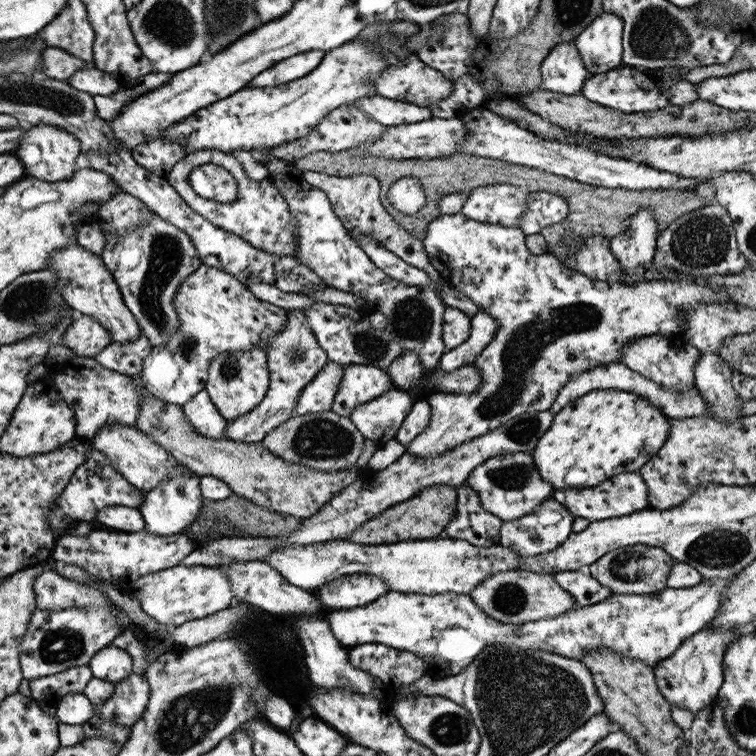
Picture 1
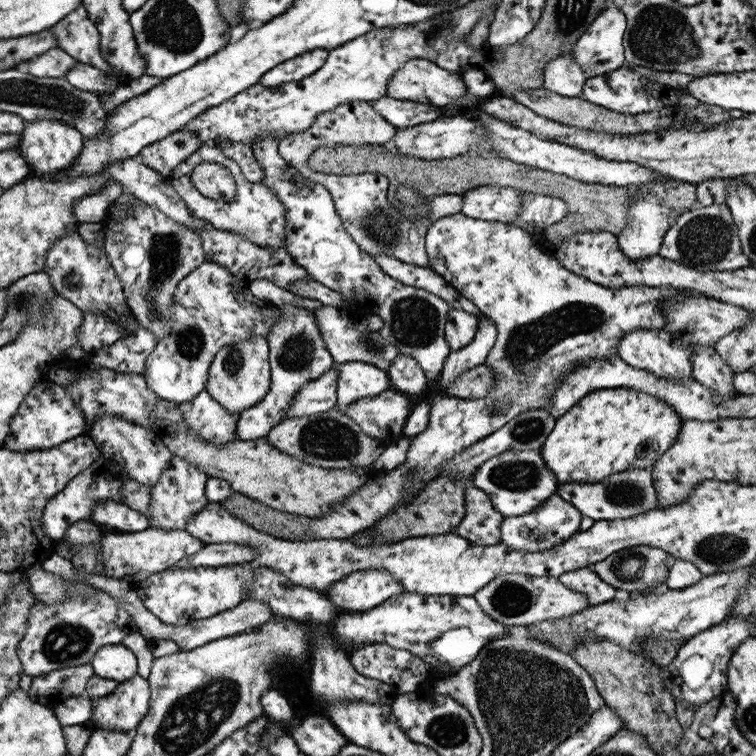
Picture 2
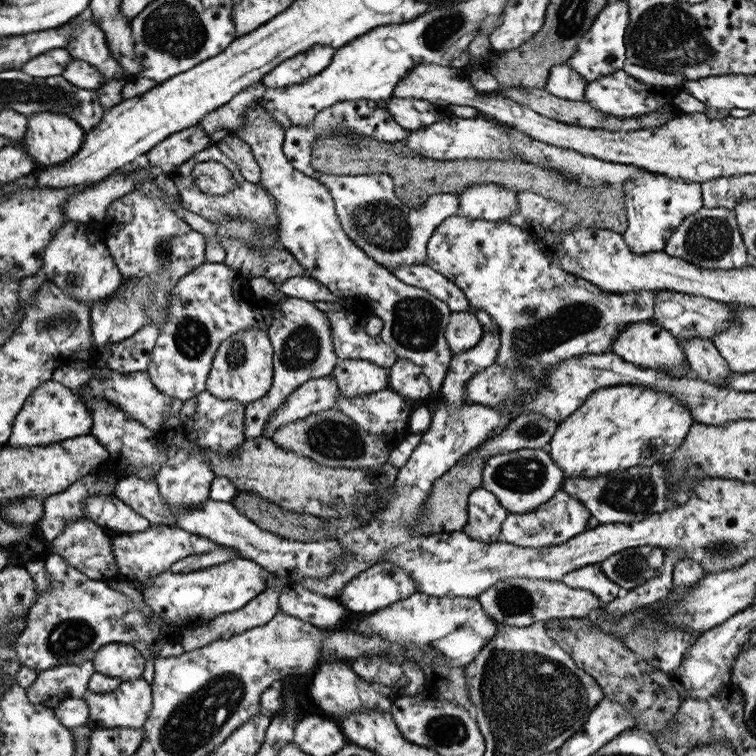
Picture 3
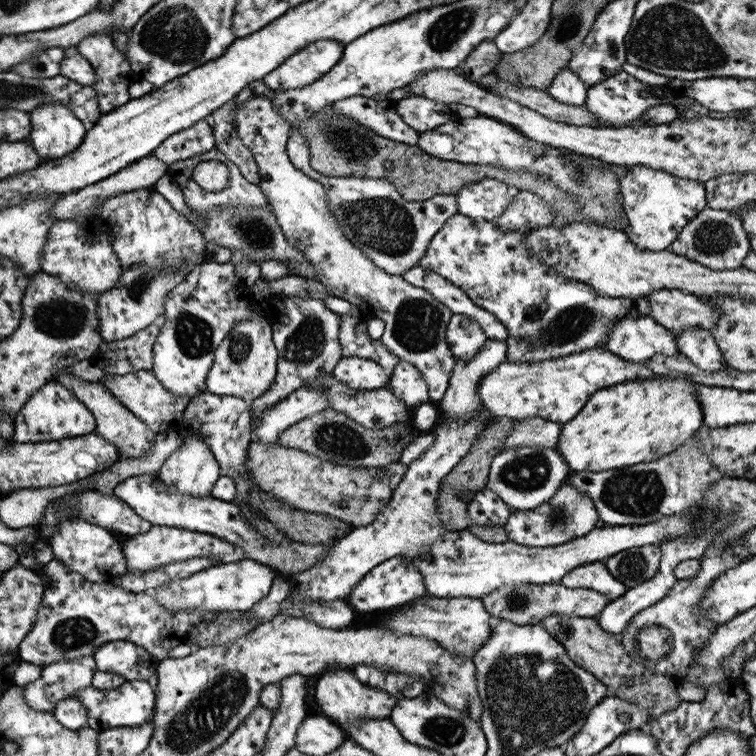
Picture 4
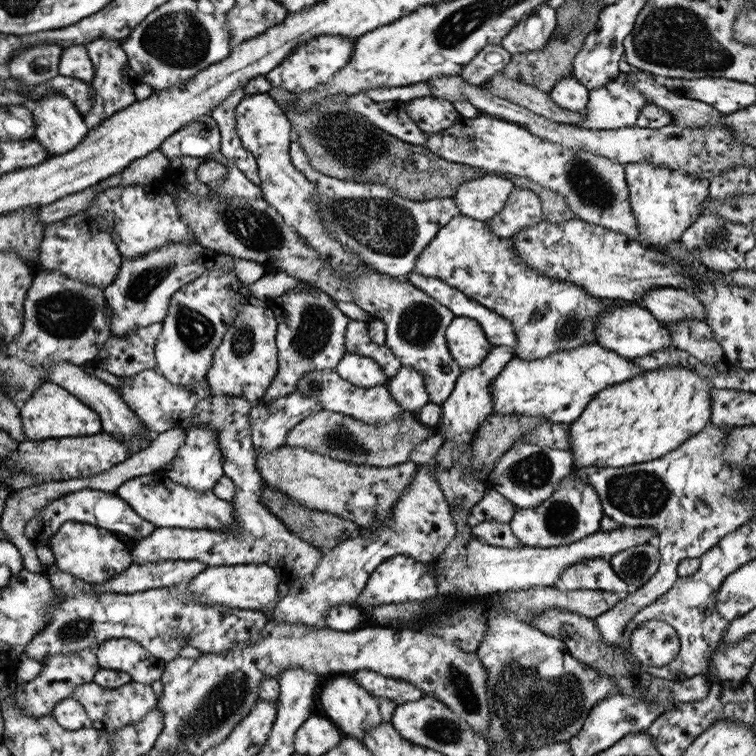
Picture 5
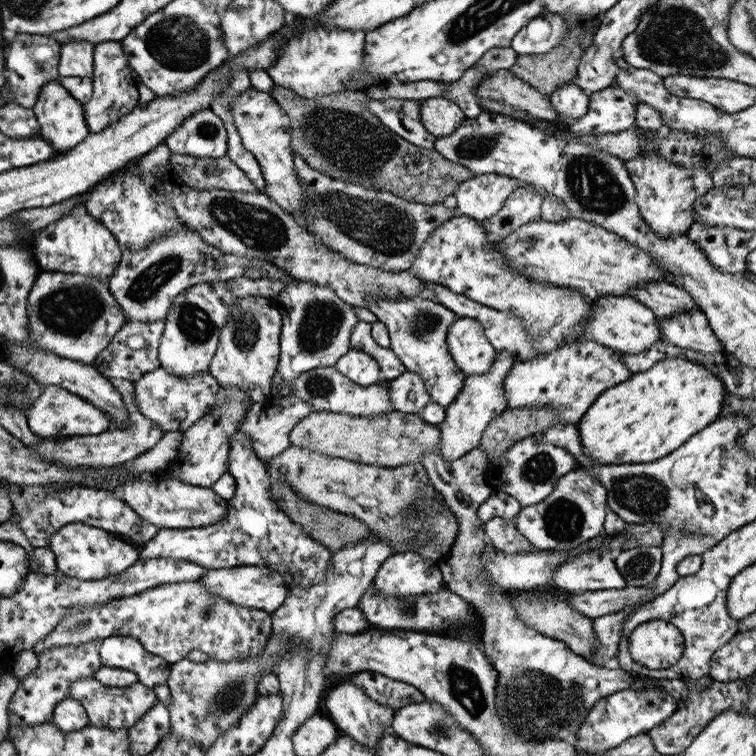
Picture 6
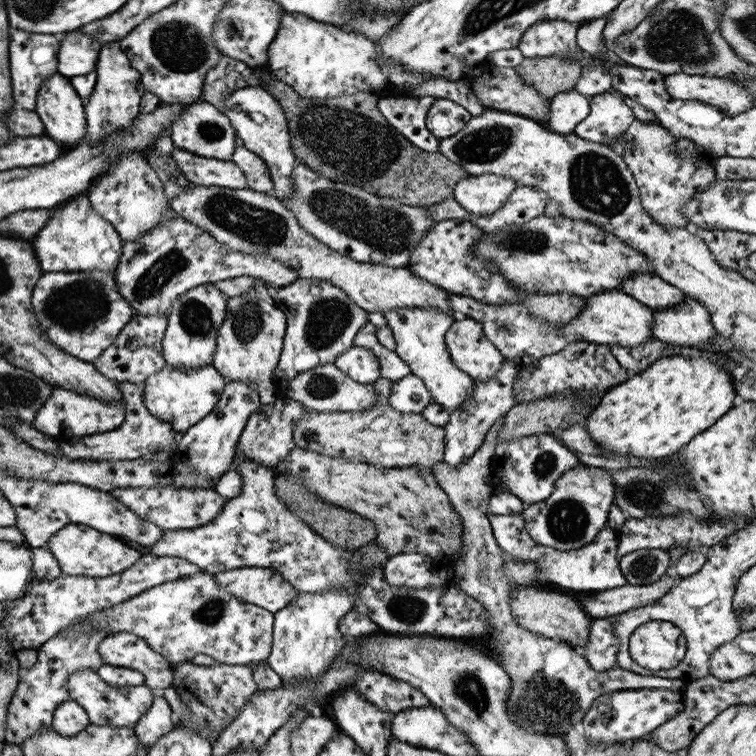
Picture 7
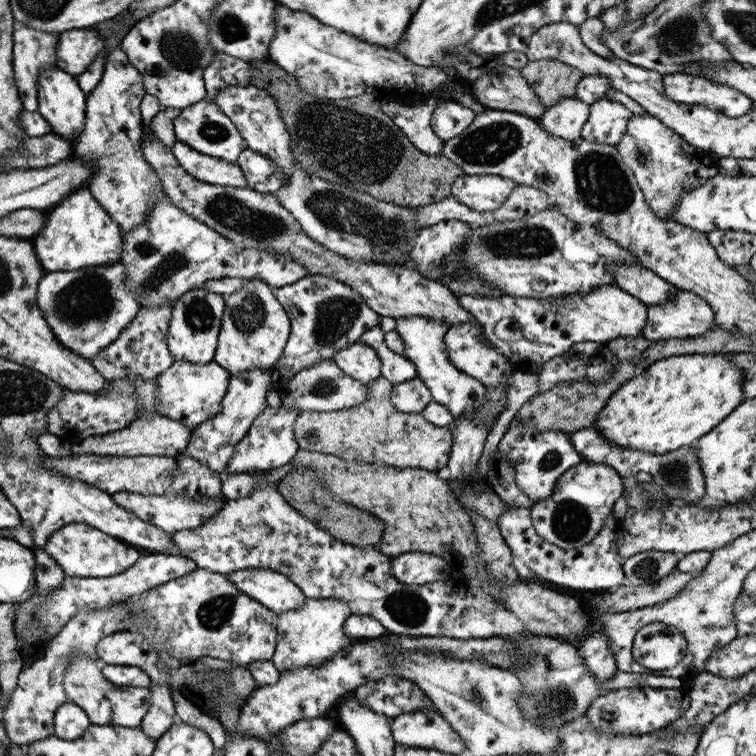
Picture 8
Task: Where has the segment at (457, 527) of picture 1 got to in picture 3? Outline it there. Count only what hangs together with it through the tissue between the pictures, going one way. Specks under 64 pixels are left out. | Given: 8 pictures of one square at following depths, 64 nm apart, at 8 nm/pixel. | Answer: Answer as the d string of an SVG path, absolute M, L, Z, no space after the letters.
M474 488L467 497L467 520L462 531L477 542L493 543L498 540L502 520L507 511L484 488Z

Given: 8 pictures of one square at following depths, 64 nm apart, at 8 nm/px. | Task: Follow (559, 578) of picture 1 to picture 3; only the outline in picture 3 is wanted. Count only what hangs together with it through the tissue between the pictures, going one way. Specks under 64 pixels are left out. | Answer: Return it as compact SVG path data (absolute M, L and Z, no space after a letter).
M596 564L576 568L564 574L560 581L572 589L588 590L597 597L601 607L623 592L620 586L611 582Z

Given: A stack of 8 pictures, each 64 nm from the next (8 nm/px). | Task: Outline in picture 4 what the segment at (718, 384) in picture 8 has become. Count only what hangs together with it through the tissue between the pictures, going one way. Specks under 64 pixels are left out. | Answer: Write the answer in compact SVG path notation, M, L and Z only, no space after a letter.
M656 374L647 380L625 381L596 390L569 422L561 423L554 449L564 458L569 474L586 470L599 472L654 461L681 446L703 426L703 415L694 395L695 389L696 383L690 378Z

